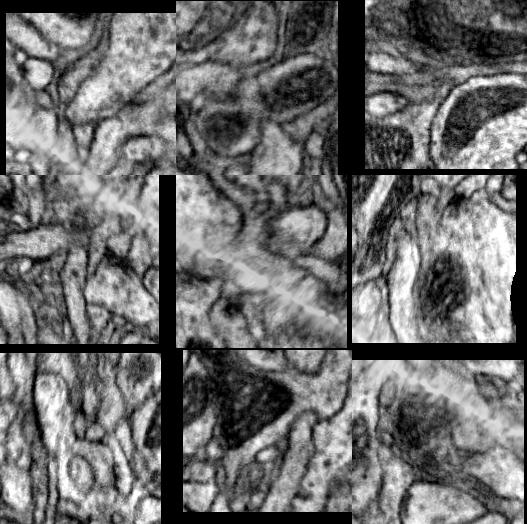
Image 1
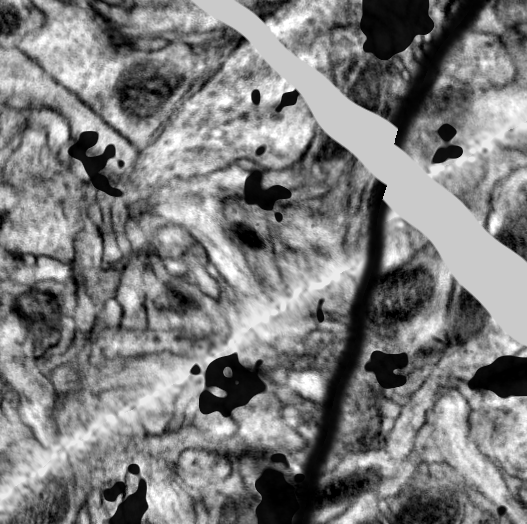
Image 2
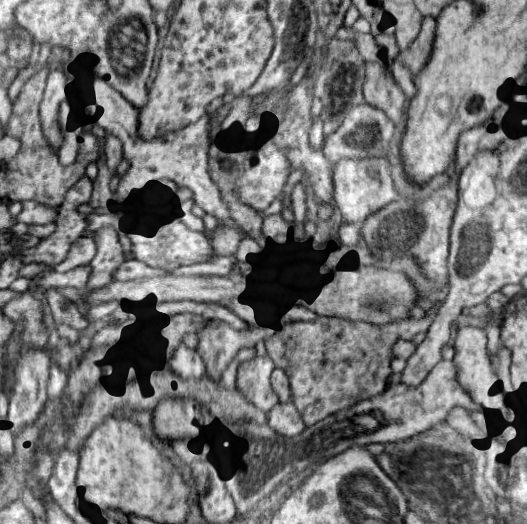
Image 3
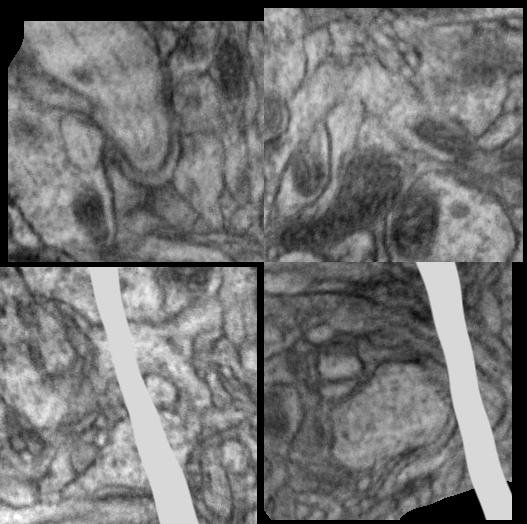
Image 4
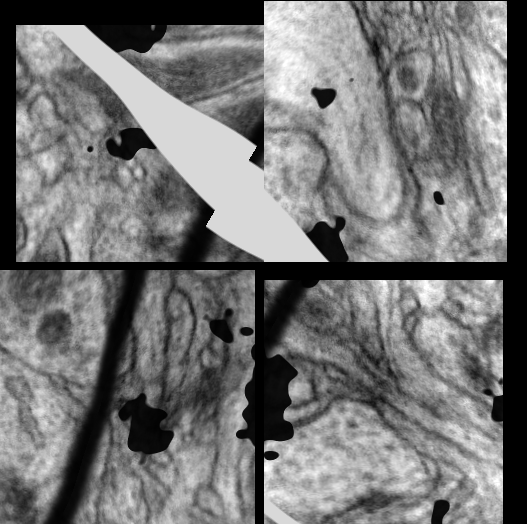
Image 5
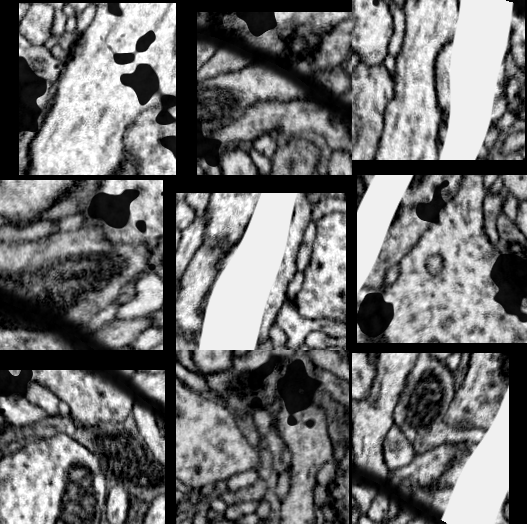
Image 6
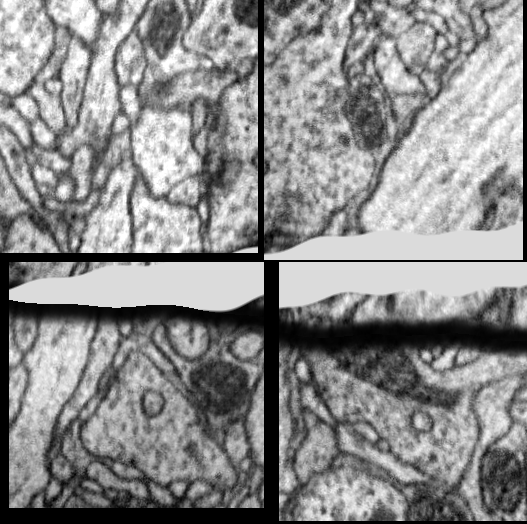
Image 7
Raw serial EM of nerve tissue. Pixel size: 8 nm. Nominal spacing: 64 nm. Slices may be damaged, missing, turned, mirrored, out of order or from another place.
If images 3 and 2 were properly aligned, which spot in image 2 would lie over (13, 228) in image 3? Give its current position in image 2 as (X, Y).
(33, 286)

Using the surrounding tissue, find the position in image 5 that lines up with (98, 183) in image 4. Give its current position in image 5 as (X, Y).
(318, 208)

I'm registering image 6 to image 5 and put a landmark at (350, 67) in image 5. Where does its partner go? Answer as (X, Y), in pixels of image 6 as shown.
(107, 58)

